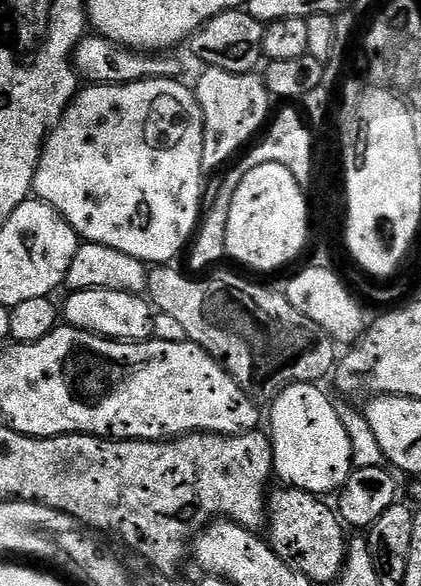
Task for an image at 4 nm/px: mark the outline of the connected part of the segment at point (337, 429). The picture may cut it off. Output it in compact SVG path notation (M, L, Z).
M301 380L301 382L293 382L280 389L270 404L271 412L269 414L269 439L271 441L271 449L274 454L274 466L272 471L274 475L284 485L305 490L307 493L313 493L318 496L336 493L343 487L345 481L353 471L352 465L352 446L341 422L336 403L331 402L331 396L319 390L315 383L308 380Z

